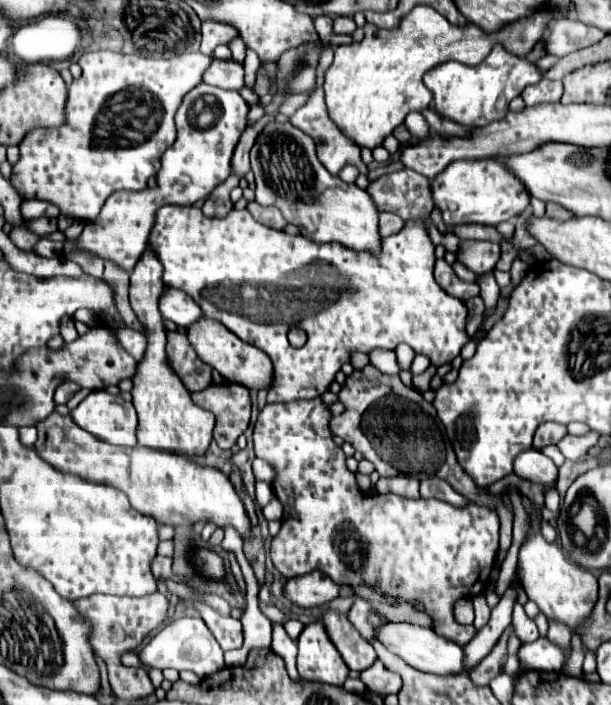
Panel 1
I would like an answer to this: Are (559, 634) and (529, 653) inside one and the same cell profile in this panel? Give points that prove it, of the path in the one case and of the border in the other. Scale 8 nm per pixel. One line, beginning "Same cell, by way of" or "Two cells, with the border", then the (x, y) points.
Two cells, with the border (547, 637), (548, 640), (552, 641), (552, 644), (556, 644), (556, 646), (560, 646), (560, 648), (563, 648), (566, 662)

